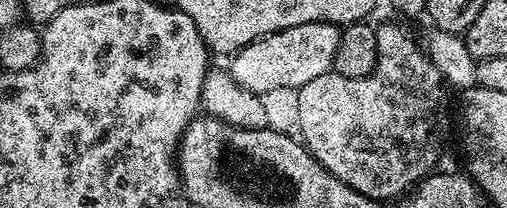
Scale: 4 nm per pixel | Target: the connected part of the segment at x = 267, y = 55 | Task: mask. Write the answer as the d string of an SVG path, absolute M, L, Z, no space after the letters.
M330 22L299 24L295 28L280 30L265 38L258 38L232 55L230 62L233 63L227 67L228 73L234 82L258 96L265 96L268 90L296 91L307 84L307 80L315 80L315 76L332 71L341 32L342 27L333 26Z

